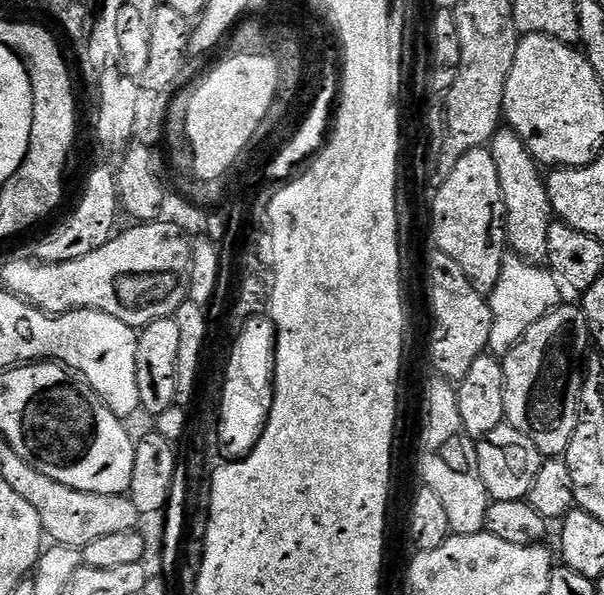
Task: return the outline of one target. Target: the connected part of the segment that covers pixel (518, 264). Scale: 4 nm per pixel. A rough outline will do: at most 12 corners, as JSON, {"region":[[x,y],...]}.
{"region":[[506,255],[488,294],[505,358],[563,303],[553,271]]}

